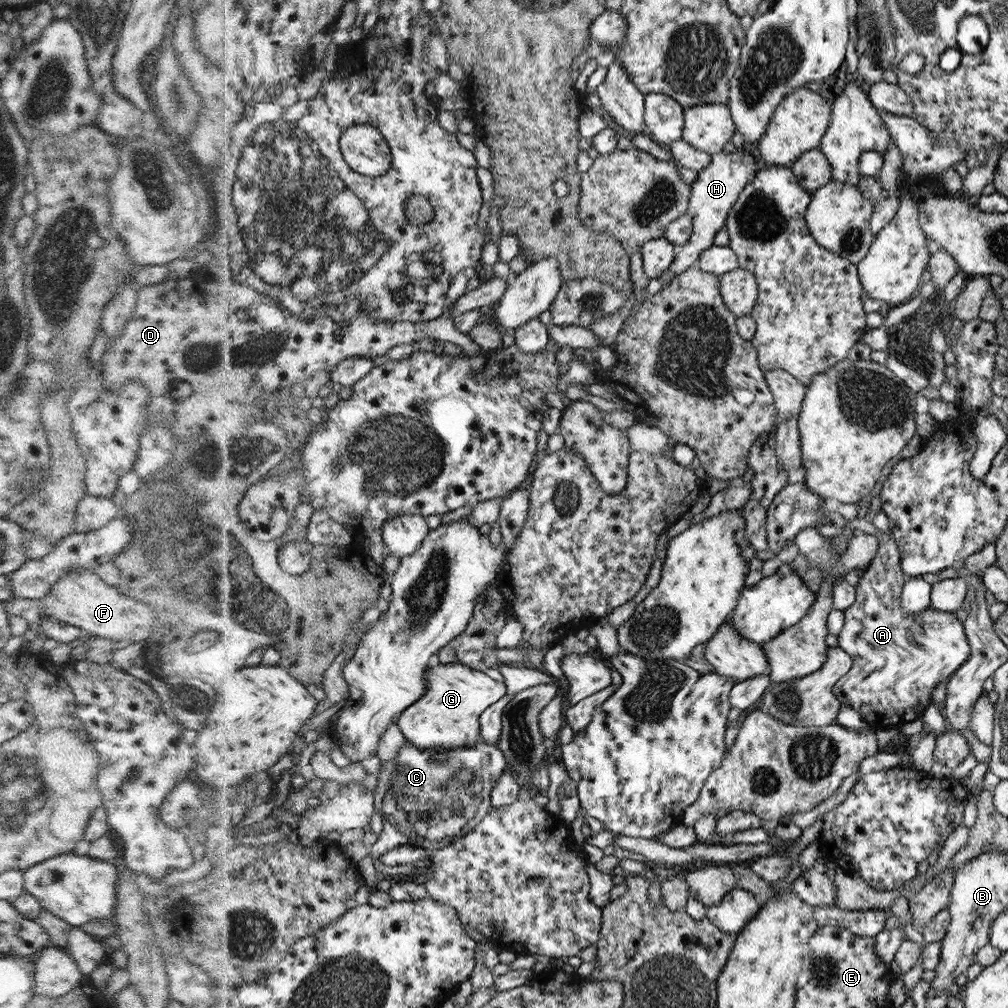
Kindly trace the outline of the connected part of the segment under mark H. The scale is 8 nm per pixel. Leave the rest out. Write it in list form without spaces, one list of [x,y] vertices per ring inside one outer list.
[[[744,146],[744,151],[734,151],[726,154],[726,152],[719,152],[715,155],[712,155],[710,159],[711,163],[708,163],[702,170],[698,171],[698,178],[692,184],[692,196],[691,196],[691,206],[687,210],[687,216],[692,218],[692,237],[690,241],[677,249],[675,255],[675,262],[671,265],[669,270],[658,279],[650,279],[648,287],[646,287],[646,296],[643,298],[643,302],[646,299],[652,298],[655,294],[662,291],[664,287],[668,286],[675,278],[683,275],[684,272],[690,268],[694,262],[700,262],[702,252],[708,250],[709,248],[714,247],[714,238],[716,234],[727,227],[728,215],[731,212],[731,209],[735,207],[735,204],[739,201],[739,197],[742,195],[744,187],[751,182],[752,176],[754,175],[754,158],[747,153],[748,147]]]

